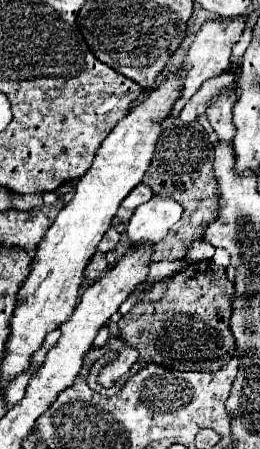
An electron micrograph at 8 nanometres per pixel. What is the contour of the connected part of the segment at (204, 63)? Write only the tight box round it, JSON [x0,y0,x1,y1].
[170,18,244,118]

